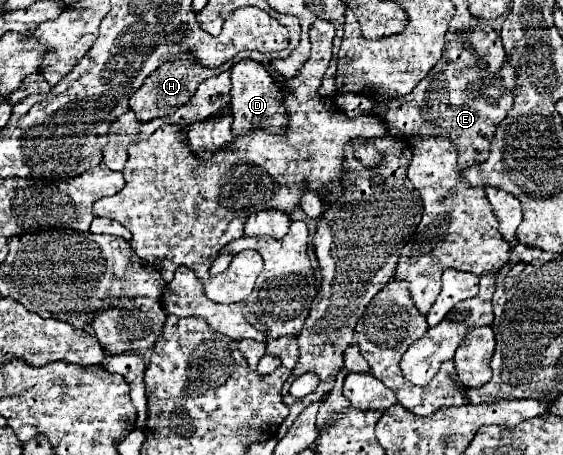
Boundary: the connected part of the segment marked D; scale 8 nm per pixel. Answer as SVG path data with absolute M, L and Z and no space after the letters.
M240 60L238 64L232 66L232 112L234 112L234 122L232 122L232 132L236 136L248 134L250 130L254 130L256 126L262 126L266 130L270 130L272 134L284 134L288 128L288 114L284 110L282 104L282 92L278 88L278 84L274 82L272 76L268 76L268 72L264 70L264 66L260 62L254 60Z

